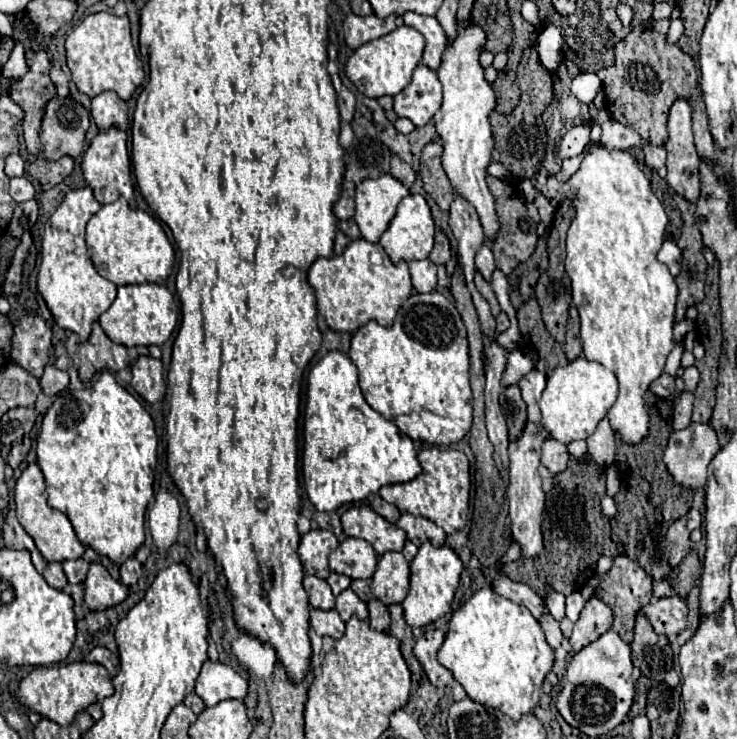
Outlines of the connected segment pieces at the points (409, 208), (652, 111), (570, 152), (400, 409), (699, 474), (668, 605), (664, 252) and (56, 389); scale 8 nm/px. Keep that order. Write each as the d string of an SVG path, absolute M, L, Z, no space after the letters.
M407 195L405 199L401 199L397 213L393 217L393 221L389 223L387 231L381 235L381 247L385 249L385 253L389 255L389 259L393 263L399 261L413 261L413 259L427 259L431 249L433 249L433 219L431 219L431 211L429 205L425 201L423 195Z
M645 21L615 45L615 63L597 71L607 91L607 109L613 119L635 129L653 145L667 141L667 117L677 99L691 99L697 85L697 67L693 57L667 41L669 21Z
M579 123L575 127L571 127L563 139L561 139L561 145L557 147L557 155L561 159L565 157L577 157L583 153L585 145L589 143L589 133L591 133L591 125L587 123Z
M417 293L411 295L401 309L391 327L381 327L375 321L359 327L351 339L351 361L359 369L359 387L365 401L379 411L387 421L395 423L403 435L411 441L427 445L451 445L461 441L473 421L473 395L470 387L470 356L467 347L467 333L461 315L441 293Z
M691 423L687 429L677 431L669 437L669 443L663 451L663 463L669 475L673 477L673 483L685 489L691 489L693 493L699 489L707 489L707 479L709 479L709 461L719 453L719 443L717 435L709 425L703 423Z
M665 597L665 599L655 599L649 605L641 609L653 629L663 629L663 635L679 635L685 629L687 623L687 605L683 599L675 597Z
M665 241L665 243L663 243L661 251L657 253L657 259L659 259L661 263L665 263L673 275L677 275L677 273L681 271L681 267L679 267L681 249L679 249L673 241Z
M47 365L45 373L43 373L43 377L39 381L41 381L43 393L49 395L49 397L55 397L55 395L59 395L61 391L67 389L67 385L69 385L69 373L61 371L61 369L53 367L53 365Z

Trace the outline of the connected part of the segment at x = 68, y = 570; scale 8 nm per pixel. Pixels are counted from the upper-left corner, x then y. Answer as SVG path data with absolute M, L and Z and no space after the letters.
M69 559L63 563L63 571L69 579L69 583L83 583L85 581L85 575L87 575L87 569L89 569L89 563L85 563L83 559Z

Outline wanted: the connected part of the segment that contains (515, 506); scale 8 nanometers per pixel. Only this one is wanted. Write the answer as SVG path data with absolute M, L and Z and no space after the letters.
M527 423L521 437L509 443L509 479L507 479L507 501L509 501L509 517L511 517L511 531L513 539L521 543L523 557L535 557L543 549L543 535L541 535L541 511L545 503L545 495L541 491L541 477L537 473L539 455L541 455L543 435L537 425Z

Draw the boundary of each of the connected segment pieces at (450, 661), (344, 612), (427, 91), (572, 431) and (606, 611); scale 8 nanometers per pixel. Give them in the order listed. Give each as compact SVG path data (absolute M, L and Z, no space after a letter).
M483 587L451 615L439 661L475 703L499 709L519 721L541 697L541 683L553 667L553 649L529 609Z
M345 589L339 597L337 597L337 607L335 607L341 615L343 621L349 621L351 615L357 615L359 619L367 619L369 611L367 611L367 605L351 591L351 589Z
M417 65L411 83L393 99L393 109L399 117L407 117L415 127L427 125L429 119L441 109L443 101L443 89L437 73L425 65Z
M577 357L565 367L557 367L547 377L547 387L541 395L539 407L543 413L543 427L549 435L561 443L571 443L575 439L587 439L597 423L607 415L609 407L617 399L617 379L603 365L587 361L585 357Z
M591 597L585 603L585 607L579 615L579 621L573 627L573 635L569 639L573 651L577 653L583 647L587 647L589 643L597 641L605 631L609 631L611 621L613 621L611 609L603 601L599 601L597 597Z

